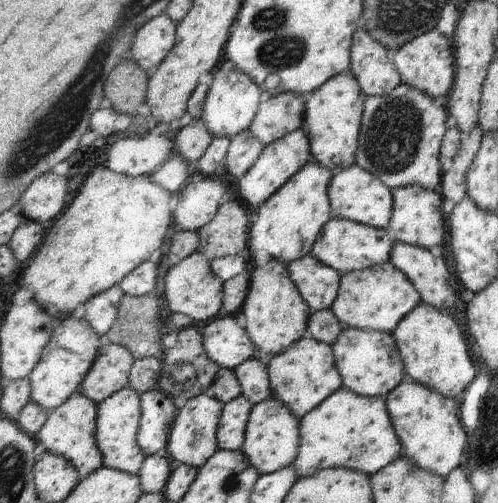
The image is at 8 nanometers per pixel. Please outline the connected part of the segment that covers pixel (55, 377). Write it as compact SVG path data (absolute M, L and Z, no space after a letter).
M66 318L53 331L52 339L41 353L41 360L29 376L32 384L32 400L21 411L19 426L35 437L45 426L48 416L59 408L75 392L81 390L85 377L92 370L104 338L85 319Z

